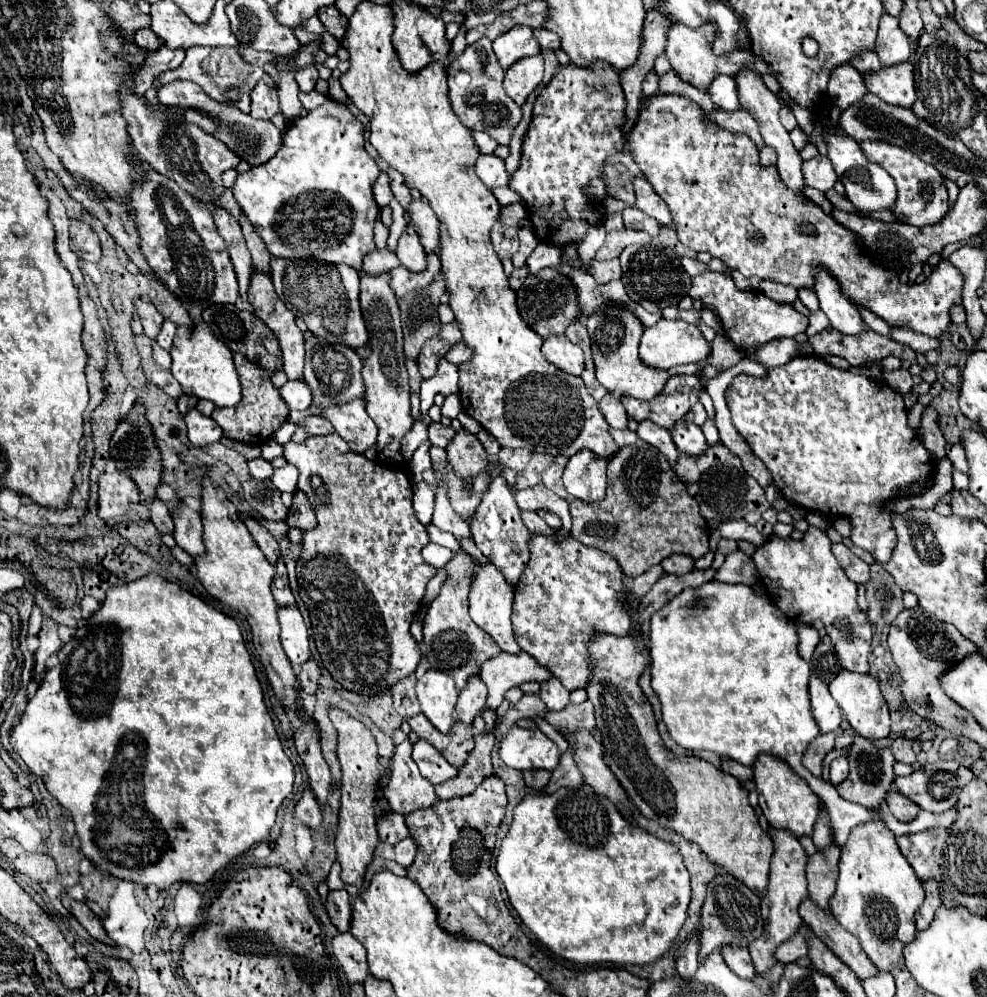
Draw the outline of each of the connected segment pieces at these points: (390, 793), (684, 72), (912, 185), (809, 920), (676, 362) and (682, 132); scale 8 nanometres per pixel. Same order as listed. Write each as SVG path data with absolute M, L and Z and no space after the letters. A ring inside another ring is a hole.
M406 738L396 746L396 752L390 760L390 782L384 788L384 796L390 802L394 812L408 816L410 812L432 806L436 798L434 786L422 778L416 762L412 760L412 742Z
M672 24L670 30L668 30L668 44L666 44L668 60L670 60L672 68L692 86L706 90L710 86L710 82L714 80L714 76L718 76L718 74L734 76L742 66L754 66L754 70L758 70L762 75L773 75L766 62L760 61L758 57L748 54L748 52L730 52L730 54L724 54L724 56L714 54L714 50L712 50L714 38L716 38L716 26L714 24L706 24L706 26L700 26L700 28L688 28L688 26L682 26L682 24Z
M882 140L860 142L860 148L870 162L880 164L894 178L896 202L892 204L892 214L896 216L898 222L906 222L906 224L922 228L922 226L938 224L944 218L944 214L950 208L948 192L946 192L942 174L938 174L938 170L934 170L934 166L922 162L922 158L918 158L914 152L888 144L888 142L882 142Z
M806 898L800 906L800 916L826 942L826 946L830 946L830 950L846 966L850 966L850 970L854 970L854 974L858 978L866 980L866 978L878 974L878 968L868 960L868 956L864 954L858 938L854 934L850 934L848 930L844 930L832 918L832 914L820 910L810 898Z
M658 320L654 326L646 328L640 340L640 358L658 370L672 370L682 364L690 362L700 362L710 356L710 346L706 338L702 336L700 328L694 324L688 324L684 320Z
M656 94L652 96L650 100L646 100L642 106L640 106L640 114L638 114L638 120L632 128L632 132L628 134L628 148L634 156L634 162L640 166L644 178L652 184L652 188L658 192L658 196L668 204L670 208L670 214L672 214L672 220L674 220L674 230L678 234L678 240L688 246L690 250L694 252L708 252L712 254L714 258L720 258L728 268L732 270L738 270L740 274L744 276L758 276L758 278L770 278L770 280L776 280L776 282L782 282L782 284L790 284L790 286L812 286L814 280L812 280L812 266L816 264L822 264L826 266L830 272L836 274L836 278L840 278L840 284L842 284L842 292L850 298L852 304L860 304L868 310L872 310L874 314L878 314L880 318L884 318L890 326L910 326L914 332L920 332L920 334L926 334L926 336L932 336L932 338L938 338L940 334L944 334L948 330L948 324L950 324L950 308L952 304L956 302L962 302L962 274L956 266L952 266L948 260L942 260L934 270L932 274L922 282L922 284L914 284L914 286L904 286L900 280L898 280L898 274L894 270L886 270L886 268L880 268L876 266L858 246L858 238L856 234L852 234L850 230L846 230L844 226L838 226L838 222L834 222L832 216L824 214L820 206L808 202L808 200L802 200L798 198L792 190L786 188L784 182L780 182L780 176L778 176L778 170L776 166L762 166L760 164L760 156L758 156L758 148L756 144L746 136L746 134L738 134L738 132L728 132L720 126L716 126L714 122L706 120L702 116L702 110L700 106L694 102L694 100L688 100L688 98L682 98L678 94Z

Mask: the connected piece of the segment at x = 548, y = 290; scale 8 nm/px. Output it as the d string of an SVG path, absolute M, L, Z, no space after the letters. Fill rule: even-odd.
M542 268L536 274L526 276L526 282L518 290L518 308L524 322L528 322L528 326L532 326L542 338L548 338L550 334L564 334L580 316L578 292L572 280L556 268Z

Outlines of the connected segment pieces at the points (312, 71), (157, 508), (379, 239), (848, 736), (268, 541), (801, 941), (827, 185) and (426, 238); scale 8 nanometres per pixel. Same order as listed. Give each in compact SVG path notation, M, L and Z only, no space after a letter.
M304 66L296 72L296 82L298 82L302 92L312 92L316 86L316 80L318 80L316 66Z
M154 498L154 500L150 502L150 520L152 520L154 526L158 528L158 532L162 532L162 534L172 534L172 532L174 532L168 506L166 506L160 498Z
M380 216L374 226L374 242L377 248L384 248L387 245L389 230L382 223Z
M843 720L840 724L840 727L844 728L843 732L839 734L836 737L835 740L835 748L846 748L845 745L848 744L848 747L851 744L852 736L854 733L854 730L850 729L852 728L849 722L844 722L847 720Z
M246 518L244 522L246 522L246 526L248 526L252 538L256 540L256 544L260 546L260 550L262 550L264 556L268 558L268 562L274 564L274 562L280 558L280 546L278 546L276 538L274 538L274 536L272 536L272 534L270 534L258 520L254 520L254 518Z
M800 928L798 934L794 934L790 940L782 942L776 952L774 952L774 958L782 964L790 964L790 962L796 962L796 958L800 956L806 956L808 950L806 950L806 936L808 936L808 930L806 928Z
M818 154L816 158L808 160L802 164L802 170L804 170L804 178L806 178L806 184L810 188L816 188L820 192L826 192L834 186L834 182L838 180L834 168L832 168L832 162L828 156L822 156Z
M412 200L410 208L408 208L408 214L410 214L410 224L418 232L420 242L426 248L426 252L428 250L438 252L440 230L438 230L438 218L436 218L434 210L430 208L430 204L424 202L424 200Z

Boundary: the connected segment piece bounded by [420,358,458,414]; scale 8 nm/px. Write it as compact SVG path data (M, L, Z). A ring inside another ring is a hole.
M442 358L438 362L436 376L422 382L422 388L420 388L421 413L428 412L428 408L434 404L436 394L448 396L448 394L456 394L456 392L458 392L458 366Z

